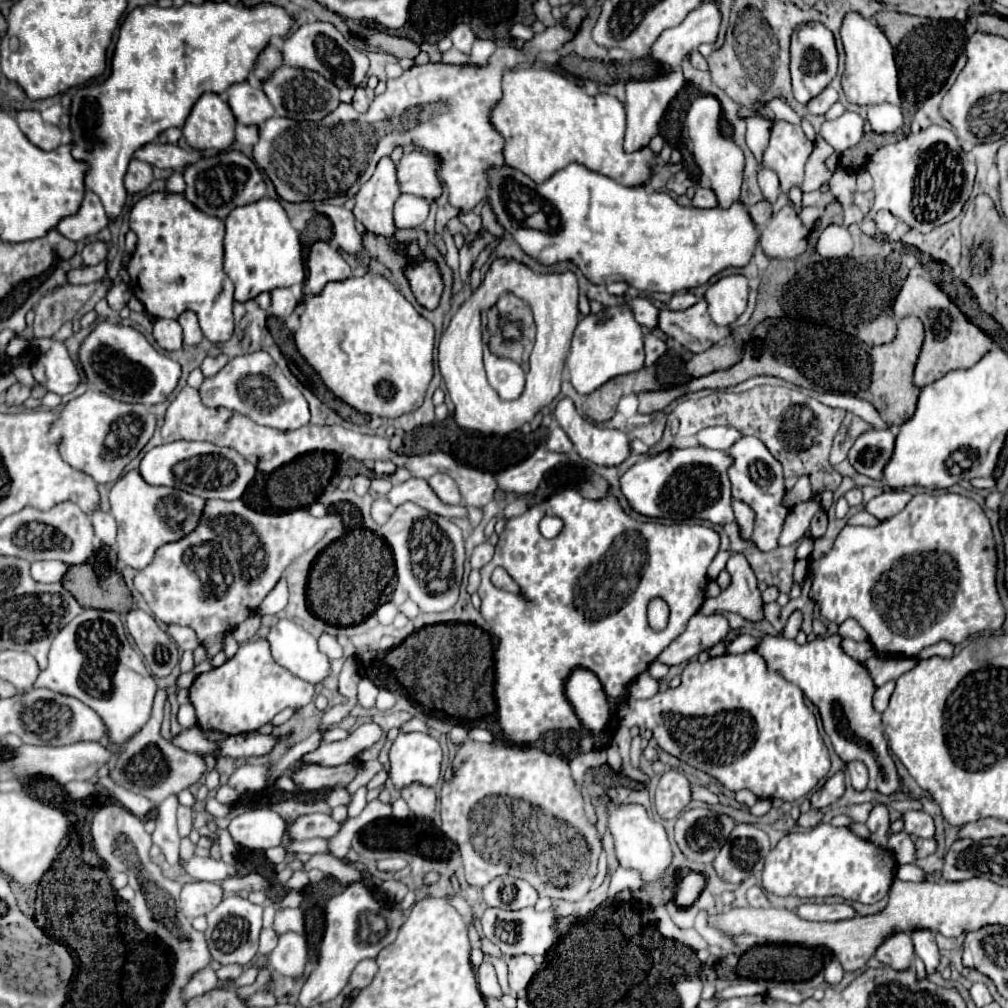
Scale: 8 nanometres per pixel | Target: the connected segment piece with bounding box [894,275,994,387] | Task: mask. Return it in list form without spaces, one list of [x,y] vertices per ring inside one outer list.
[[[910,275],[904,281],[894,303],[894,315],[896,319],[916,315],[924,323],[926,341],[914,371],[914,383],[918,387],[944,377],[948,371],[968,369],[976,365],[994,347],[992,337],[984,333],[978,325],[974,325],[928,275]]]

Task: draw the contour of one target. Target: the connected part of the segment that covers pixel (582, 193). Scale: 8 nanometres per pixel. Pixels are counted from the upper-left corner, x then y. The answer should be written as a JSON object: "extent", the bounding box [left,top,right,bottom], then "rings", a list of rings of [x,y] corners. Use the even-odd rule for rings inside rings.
{"extent":[490,165,758,293],"rings":[[[508,165],[490,171],[490,205],[498,215],[500,225],[512,233],[518,245],[544,265],[570,259],[596,285],[626,281],[642,291],[678,293],[700,287],[710,277],[728,267],[746,267],[758,247],[758,229],[748,215],[746,205],[736,201],[728,209],[698,209],[680,207],[668,193],[646,191],[644,187],[624,187],[610,177],[588,171],[582,165],[568,165],[556,171],[542,185]]]}

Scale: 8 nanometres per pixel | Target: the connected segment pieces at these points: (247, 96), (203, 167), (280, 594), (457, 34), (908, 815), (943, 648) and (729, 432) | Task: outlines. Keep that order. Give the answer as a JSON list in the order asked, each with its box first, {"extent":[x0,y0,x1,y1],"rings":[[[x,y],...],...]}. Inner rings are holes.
[{"extent":[226,81,274,125],"rings":[[[242,81],[232,85],[226,93],[228,93],[228,105],[238,123],[260,125],[266,119],[274,117],[274,107],[270,105],[266,93],[262,93],[260,87]]]},{"extent":[184,149,266,219],"rings":[[[228,149],[216,155],[204,157],[202,161],[186,167],[184,179],[188,185],[184,191],[184,197],[206,215],[214,215],[220,219],[226,219],[226,215],[236,205],[246,205],[266,197],[264,173],[258,169],[258,165],[250,157],[246,157],[242,151],[236,151],[236,149]]]},{"extent":[258,577,288,615],"rings":[[[282,577],[278,581],[278,585],[260,603],[258,613],[260,615],[276,615],[278,611],[282,611],[286,607],[286,603],[288,603],[288,587],[286,587],[286,577]]]},{"extent":[450,21,476,53],"rings":[[[462,21],[462,23],[458,23],[458,25],[450,31],[450,39],[452,39],[452,43],[454,43],[456,49],[460,49],[460,51],[464,51],[464,53],[470,53],[470,47],[472,47],[472,43],[474,43],[476,37],[474,37],[470,25],[466,25],[466,23]]]},{"extent":[904,811,934,839],"rings":[[[906,811],[904,813],[904,831],[922,839],[934,837],[934,821],[924,811]]]},{"extent":[918,641,954,659],"rings":[[[940,641],[940,643],[932,645],[932,647],[926,647],[926,649],[918,655],[918,659],[928,659],[928,657],[932,657],[932,655],[950,657],[952,651],[954,651],[954,645],[950,645],[950,641]]]},{"extent":[696,427,742,449],"rings":[[[708,427],[708,429],[702,429],[696,437],[702,447],[730,449],[730,445],[734,445],[734,441],[742,437],[742,433],[738,433],[738,429],[734,427]]]}]

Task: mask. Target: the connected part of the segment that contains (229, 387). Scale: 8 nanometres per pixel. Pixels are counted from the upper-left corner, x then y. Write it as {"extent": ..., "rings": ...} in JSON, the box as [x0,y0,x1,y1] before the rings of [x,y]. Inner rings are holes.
{"extent":[198,351,310,431],"rings":[[[264,351],[230,359],[218,375],[206,377],[198,391],[206,407],[222,405],[248,415],[258,425],[268,425],[280,431],[292,431],[310,421],[310,411],[304,395],[284,377],[280,367]]]}

